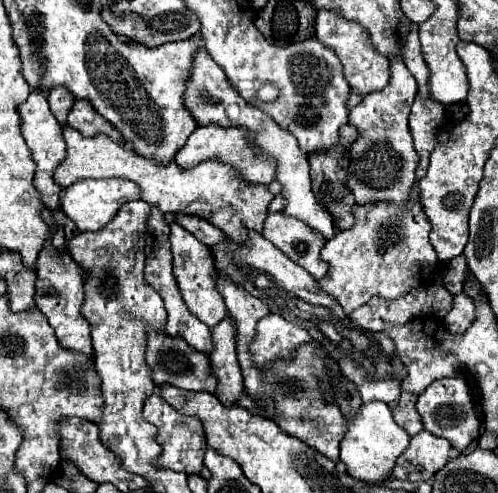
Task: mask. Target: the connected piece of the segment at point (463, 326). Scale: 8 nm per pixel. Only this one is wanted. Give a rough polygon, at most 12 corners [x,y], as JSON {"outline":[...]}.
{"outline":[[466,293],[454,295],[444,317],[450,333],[464,333],[476,319],[476,307]]}

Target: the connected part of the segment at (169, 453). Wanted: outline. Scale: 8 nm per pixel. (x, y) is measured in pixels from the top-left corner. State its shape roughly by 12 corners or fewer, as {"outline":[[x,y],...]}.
{"outline":[[158,391],[144,417],[158,427],[160,467],[200,473],[206,435],[198,417]]}

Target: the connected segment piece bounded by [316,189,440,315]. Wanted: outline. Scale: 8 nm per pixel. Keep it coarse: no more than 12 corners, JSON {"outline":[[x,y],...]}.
{"outline":[[356,205],[320,251],[316,283],[346,315],[434,283],[440,261],[408,211]]}

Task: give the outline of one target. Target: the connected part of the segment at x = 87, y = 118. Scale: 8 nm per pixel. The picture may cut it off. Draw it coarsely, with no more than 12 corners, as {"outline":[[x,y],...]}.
{"outline":[[74,101],[68,125],[84,137],[120,135],[88,101]]}

